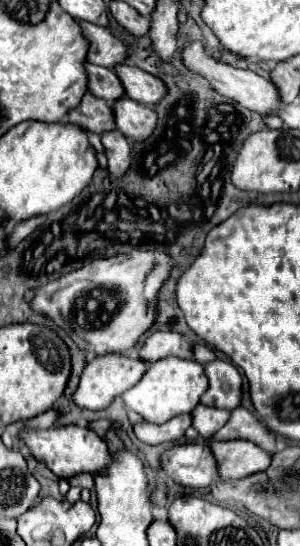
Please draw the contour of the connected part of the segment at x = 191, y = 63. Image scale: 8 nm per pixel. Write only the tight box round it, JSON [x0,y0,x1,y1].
[183,42,279,114]

